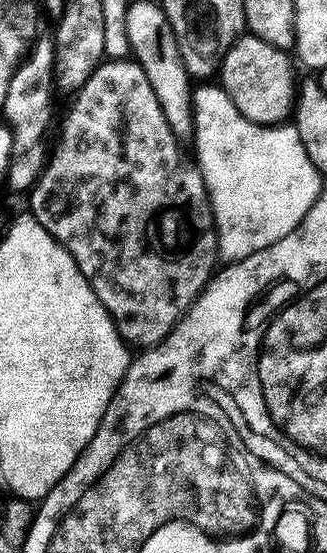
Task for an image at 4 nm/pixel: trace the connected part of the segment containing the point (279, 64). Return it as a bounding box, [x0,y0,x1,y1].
[217,34,297,126]

